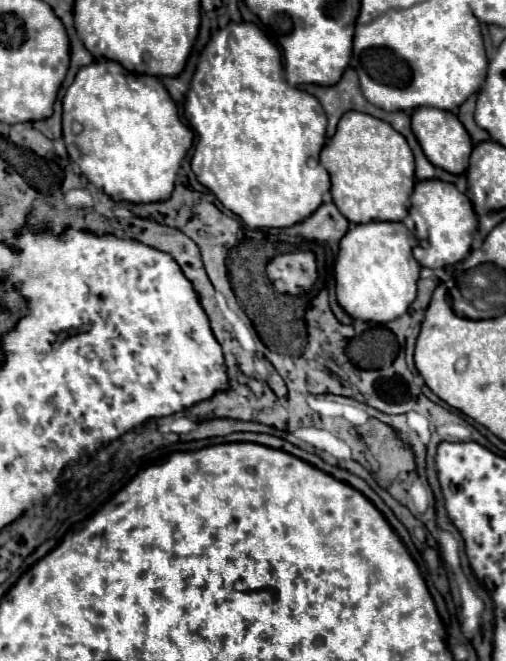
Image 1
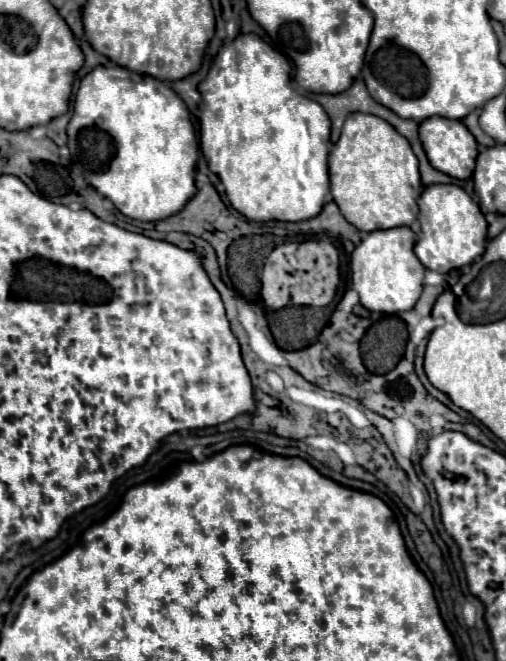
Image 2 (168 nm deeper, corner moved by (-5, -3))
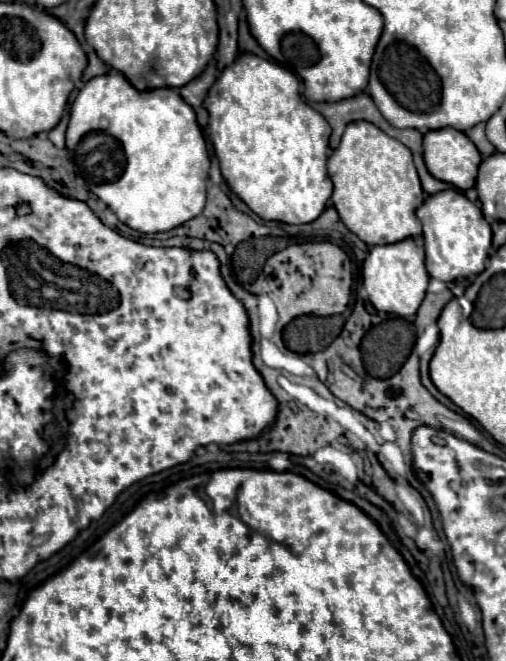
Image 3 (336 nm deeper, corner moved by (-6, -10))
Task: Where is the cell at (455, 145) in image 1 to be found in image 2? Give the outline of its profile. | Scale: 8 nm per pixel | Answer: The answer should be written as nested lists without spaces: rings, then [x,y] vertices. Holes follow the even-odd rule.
[[[432,116],[420,124],[420,140],[422,140],[422,146],[426,150],[430,164],[436,170],[440,170],[452,178],[458,178],[458,180],[466,180],[472,176],[474,162],[478,156],[478,146],[476,146],[474,136],[464,126],[464,122],[448,120],[442,116]]]

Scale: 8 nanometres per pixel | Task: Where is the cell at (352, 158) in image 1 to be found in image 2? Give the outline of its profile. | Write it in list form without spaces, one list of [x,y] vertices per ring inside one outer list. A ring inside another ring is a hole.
[[[362,112],[350,114],[342,126],[340,140],[330,152],[328,168],[330,168],[330,190],[334,202],[338,204],[344,218],[350,224],[354,224],[358,230],[372,232],[372,230],[386,230],[396,226],[410,226],[416,220],[418,216],[416,200],[424,190],[424,184],[420,182],[418,158],[414,156],[408,140],[400,136],[386,120]]]

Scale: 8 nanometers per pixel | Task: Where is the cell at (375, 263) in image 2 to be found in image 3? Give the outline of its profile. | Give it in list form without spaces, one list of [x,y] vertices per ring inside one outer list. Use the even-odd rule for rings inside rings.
[[[403,239],[401,243],[391,245],[377,245],[369,251],[363,263],[363,285],[377,311],[401,317],[415,315],[415,311],[425,299],[427,283],[429,273],[425,269],[425,251],[419,245],[415,247],[415,239]]]

